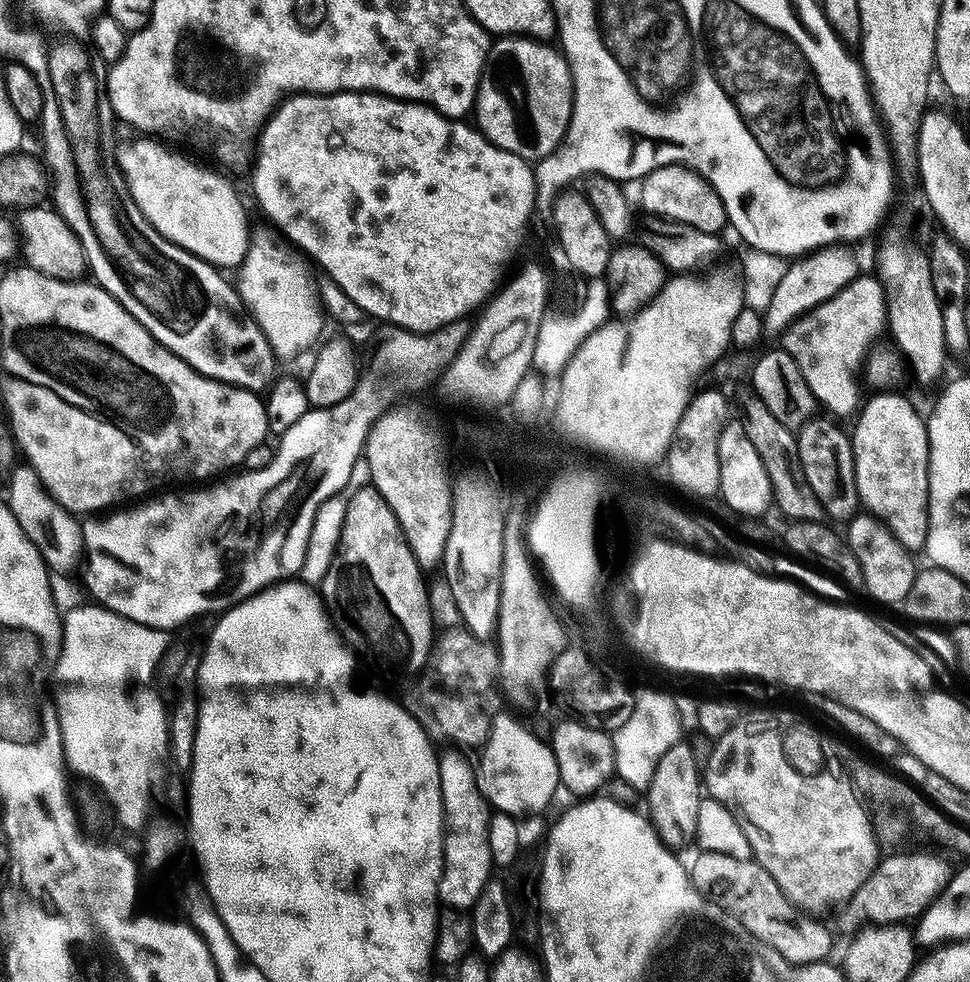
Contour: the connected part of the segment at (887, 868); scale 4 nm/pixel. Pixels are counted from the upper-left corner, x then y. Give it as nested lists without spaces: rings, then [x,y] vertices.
[[[930,852],[885,855],[866,883],[839,909],[841,926],[852,934],[867,924],[875,926],[915,921],[947,887],[954,871],[953,865],[947,863],[951,864],[943,855]]]

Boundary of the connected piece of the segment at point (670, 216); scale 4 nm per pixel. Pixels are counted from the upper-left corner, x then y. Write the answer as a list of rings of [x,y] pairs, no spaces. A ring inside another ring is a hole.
[[[671,164],[654,170],[639,181],[640,204],[652,218],[682,222],[686,226],[694,226],[703,232],[723,233],[728,224],[728,215],[722,206],[722,200],[696,169],[682,164]]]

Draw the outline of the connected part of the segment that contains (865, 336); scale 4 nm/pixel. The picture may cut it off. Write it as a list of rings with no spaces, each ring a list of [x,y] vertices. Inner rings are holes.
[[[860,274],[828,301],[799,316],[782,333],[782,348],[797,363],[817,405],[824,407],[825,404],[833,417],[857,415],[862,404],[858,373],[869,355],[868,347],[880,335],[885,335],[887,323],[888,300],[884,296],[884,287],[875,275]]]

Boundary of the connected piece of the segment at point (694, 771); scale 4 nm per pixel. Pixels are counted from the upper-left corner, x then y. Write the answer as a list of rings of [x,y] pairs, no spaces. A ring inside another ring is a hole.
[[[687,742],[670,746],[670,750],[666,750],[662,758],[658,758],[646,795],[646,815],[660,835],[660,841],[673,850],[691,845],[696,838],[698,806],[702,799],[702,764],[701,761],[696,761],[696,752]]]

